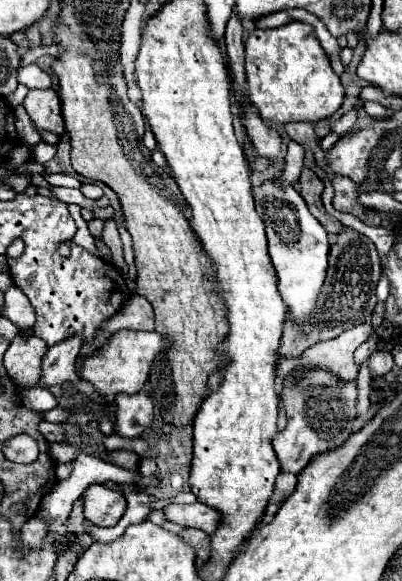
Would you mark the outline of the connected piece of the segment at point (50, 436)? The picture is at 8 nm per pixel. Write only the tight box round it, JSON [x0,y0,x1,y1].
[39,423,63,441]

